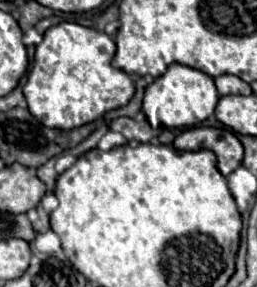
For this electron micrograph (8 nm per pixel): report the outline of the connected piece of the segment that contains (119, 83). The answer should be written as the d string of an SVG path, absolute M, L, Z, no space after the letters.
M58 23L46 29L34 53L28 83L22 89L28 111L42 125L68 131L92 123L106 111L124 107L134 95L134 81L128 73L112 67L114 51L116 45L106 33L78 23Z

